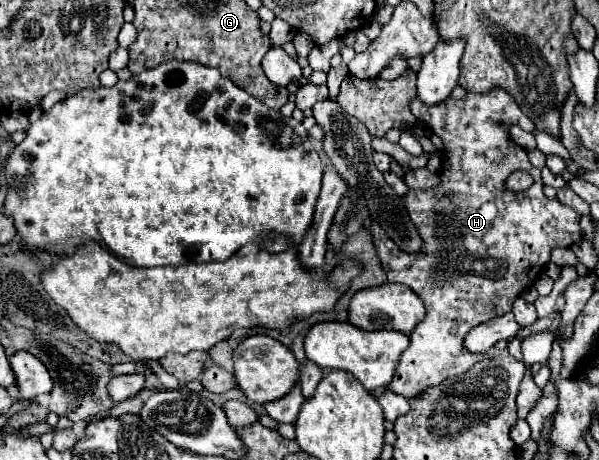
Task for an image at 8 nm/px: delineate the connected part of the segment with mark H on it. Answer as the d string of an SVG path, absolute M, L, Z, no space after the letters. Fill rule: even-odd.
M494 87L494 91L488 93L468 91L464 99L446 99L446 103L438 103L438 107L426 107L426 103L416 97L410 101L410 111L414 113L416 121L420 125L426 123L426 127L434 135L438 135L444 145L442 171L438 173L440 183L430 189L408 189L408 193L402 197L410 219L422 235L422 247L416 255L398 251L398 247L394 247L390 239L386 239L376 219L372 219L370 227L374 247L380 263L384 265L388 281L408 285L424 301L426 307L426 317L410 333L410 347L402 353L396 377L388 385L390 391L400 393L406 399L416 397L422 389L438 385L444 379L464 375L474 363L482 361L486 353L470 355L462 347L462 337L466 337L466 331L470 331L470 327L476 327L478 323L486 323L494 317L506 315L520 291L532 287L540 277L542 267L550 261L552 249L572 247L582 239L580 215L572 207L566 207L558 199L548 199L542 193L540 169L532 167L532 163L528 161L528 153L512 141L512 125L518 125L520 129L530 133L536 131L536 127L534 123L530 123L530 119L526 119L526 115L522 115L520 107L514 103L514 97L502 91L502 87ZM514 171L530 173L534 177L534 185L526 191L506 189L504 183Z

